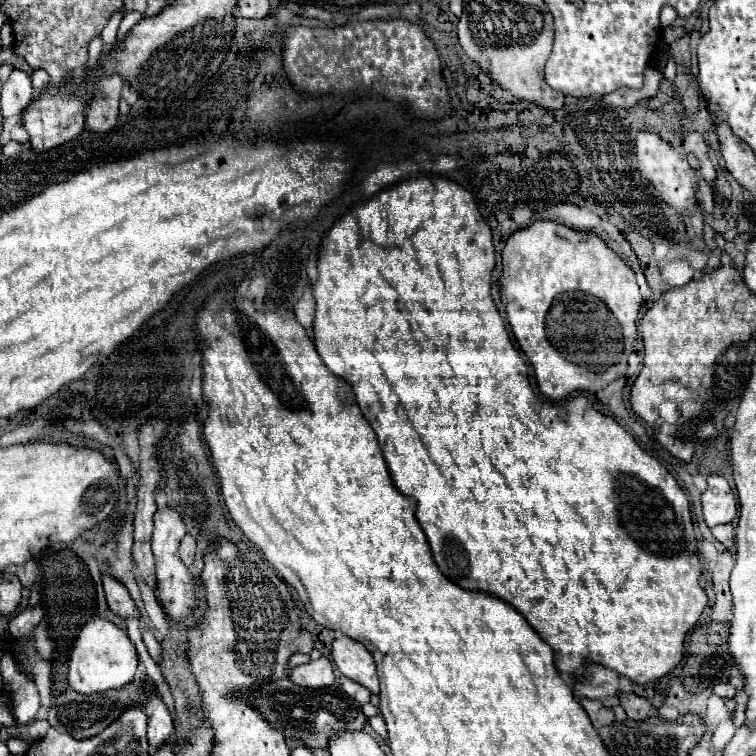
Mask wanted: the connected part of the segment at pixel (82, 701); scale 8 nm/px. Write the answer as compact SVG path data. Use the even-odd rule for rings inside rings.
M149 681L149 683L129 683L121 689L111 689L111 691L103 691L103 693L91 693L91 695L81 695L81 693L75 693L73 689L67 689L49 709L49 725L55 727L57 731L61 733L69 733L71 737L75 739L85 739L85 737L93 737L93 735L99 735L111 721L115 721L123 709L131 703L141 703L145 705L145 697L147 693L155 693L155 685Z

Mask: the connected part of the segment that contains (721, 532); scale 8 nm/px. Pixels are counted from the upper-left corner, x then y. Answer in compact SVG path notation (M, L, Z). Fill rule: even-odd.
M731 523L717 525L717 527L713 527L711 531L713 531L715 539L717 539L717 541L721 541L725 547L729 547L729 549L731 549L731 547L735 545L735 535L733 535L733 525L731 525Z

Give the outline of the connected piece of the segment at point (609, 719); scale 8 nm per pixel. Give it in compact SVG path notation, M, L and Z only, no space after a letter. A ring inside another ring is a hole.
M581 699L581 705L583 705L583 709L589 713L589 719L591 719L591 723L593 723L595 729L613 723L613 719L615 719L615 717L613 717L613 711L611 711L611 709L605 709L599 701Z

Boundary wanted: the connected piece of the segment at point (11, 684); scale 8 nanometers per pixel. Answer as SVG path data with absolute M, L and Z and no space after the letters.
M11 655L1 657L1 675L3 689L13 693L13 713L19 723L29 723L39 711L39 691L33 681L29 681L21 671L17 661Z

